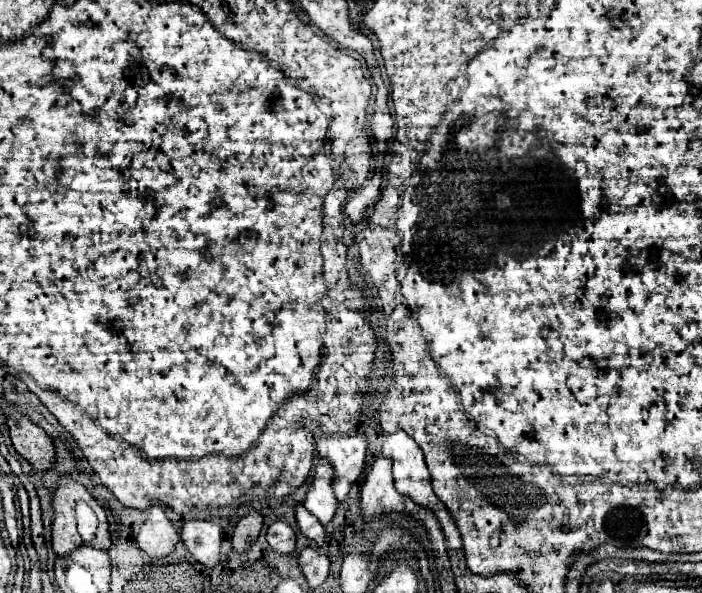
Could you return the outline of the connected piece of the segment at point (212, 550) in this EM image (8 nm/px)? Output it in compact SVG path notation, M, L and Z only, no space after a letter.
M190 520L184 524L180 534L186 550L196 562L206 568L214 568L220 562L220 542L222 530L216 522Z

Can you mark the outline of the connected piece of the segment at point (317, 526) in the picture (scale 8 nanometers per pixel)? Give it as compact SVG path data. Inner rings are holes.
M302 504L296 506L296 520L298 520L300 532L302 532L306 538L314 540L318 546L324 544L324 538L326 538L324 526L322 526L322 524L320 524L320 522L318 522Z

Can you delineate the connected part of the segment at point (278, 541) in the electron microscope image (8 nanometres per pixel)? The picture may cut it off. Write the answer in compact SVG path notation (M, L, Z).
M276 520L274 524L268 526L266 542L278 554L292 554L294 552L294 542L296 542L294 540L294 530L286 522Z

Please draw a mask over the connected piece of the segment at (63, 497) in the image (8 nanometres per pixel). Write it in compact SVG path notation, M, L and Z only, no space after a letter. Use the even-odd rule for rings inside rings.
M60 476L60 486L54 490L54 522L52 522L52 548L60 558L70 556L76 546L82 546L82 538L76 530L76 504L78 502L86 502L100 520L94 548L108 550L112 544L104 508L88 494L84 486L76 484L68 476Z

